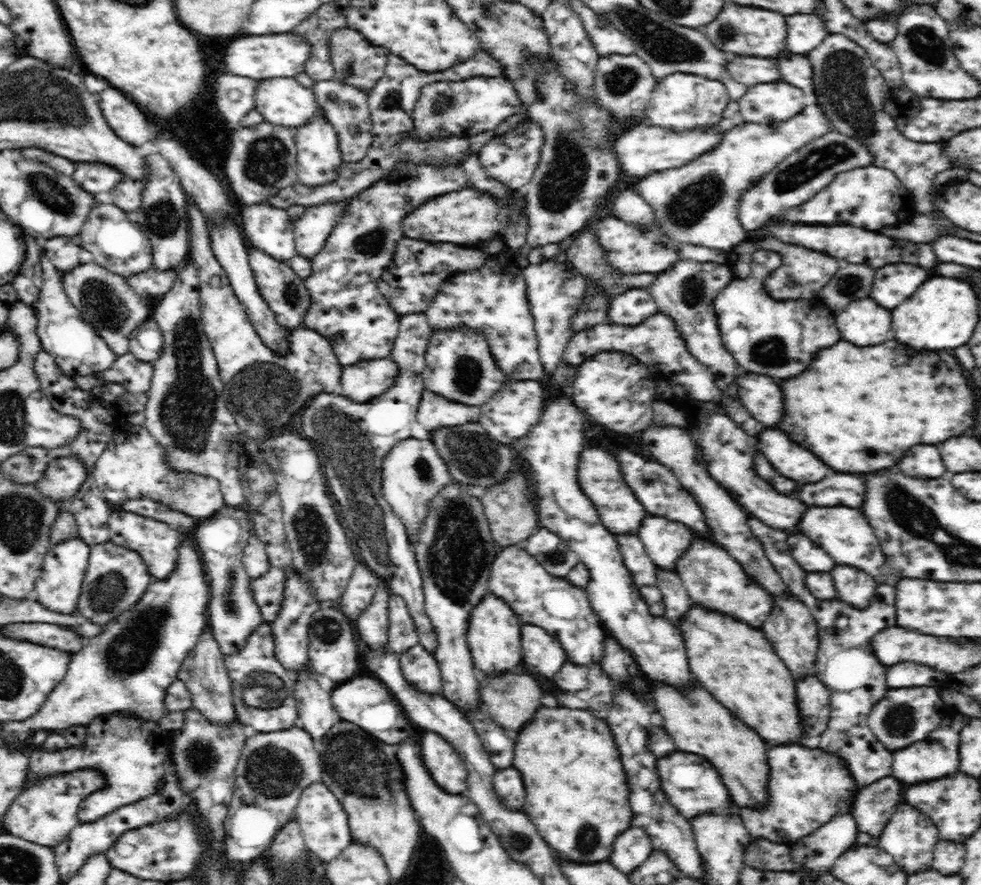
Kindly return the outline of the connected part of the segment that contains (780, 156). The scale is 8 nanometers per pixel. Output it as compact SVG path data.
M806 106L802 114L790 118L788 122L770 123L770 126L750 124L745 122L738 128L724 131L720 144L712 152L708 152L688 165L682 165L680 169L668 169L647 174L640 178L640 182L634 184L635 191L649 203L655 212L655 222L664 230L664 234L678 239L681 242L697 243L698 246L715 248L716 250L729 251L733 246L744 242L746 234L744 228L738 222L738 204L740 196L752 188L758 180L768 171L778 166L779 162L788 158L794 151L812 142L818 136L824 136L833 130L828 126L828 118L822 114L820 106Z

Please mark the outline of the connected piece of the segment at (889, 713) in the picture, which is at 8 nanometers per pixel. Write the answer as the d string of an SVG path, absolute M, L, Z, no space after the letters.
M931 686L898 687L888 690L885 697L873 706L868 723L875 737L888 750L902 750L903 747L926 738L926 734L930 734L934 726L940 726L942 722L940 708L942 708L942 696L936 692L936 688Z

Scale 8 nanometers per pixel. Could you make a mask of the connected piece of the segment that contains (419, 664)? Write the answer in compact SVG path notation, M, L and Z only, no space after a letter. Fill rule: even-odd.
M420 643L400 654L401 670L414 687L442 693L441 672L434 654Z

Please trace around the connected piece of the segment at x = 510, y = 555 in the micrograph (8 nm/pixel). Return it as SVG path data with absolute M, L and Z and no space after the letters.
M524 547L504 548L490 572L490 592L504 598L522 622L542 626L550 636L558 638L563 652L574 664L590 664L604 658L606 629L593 611L587 592L564 577L554 577Z

